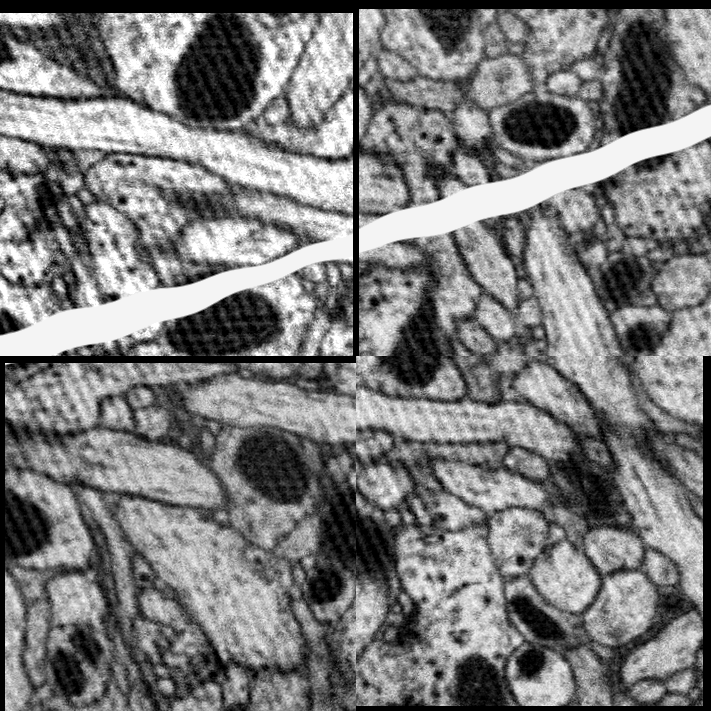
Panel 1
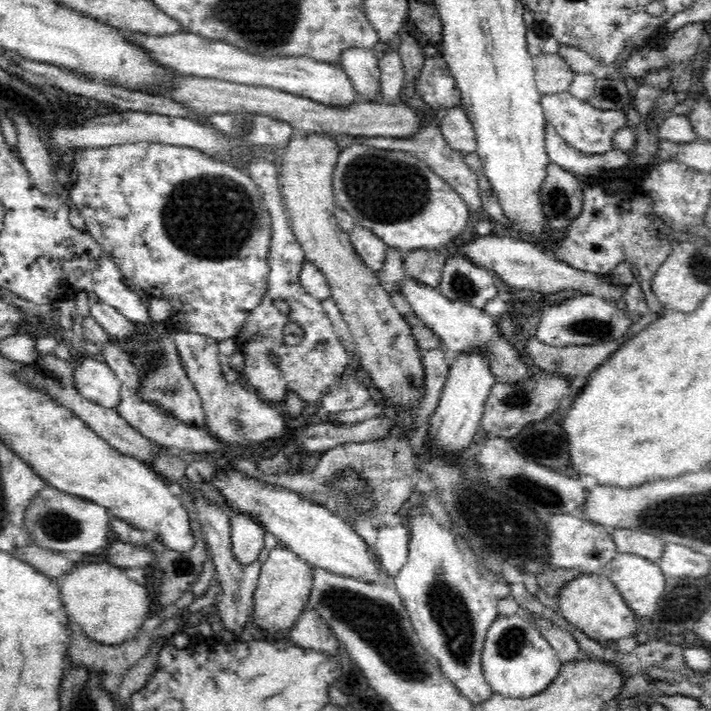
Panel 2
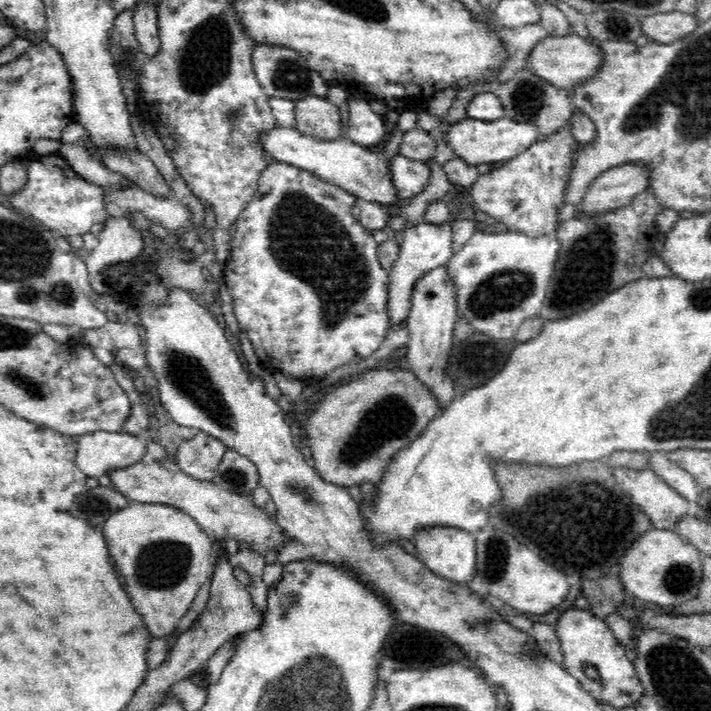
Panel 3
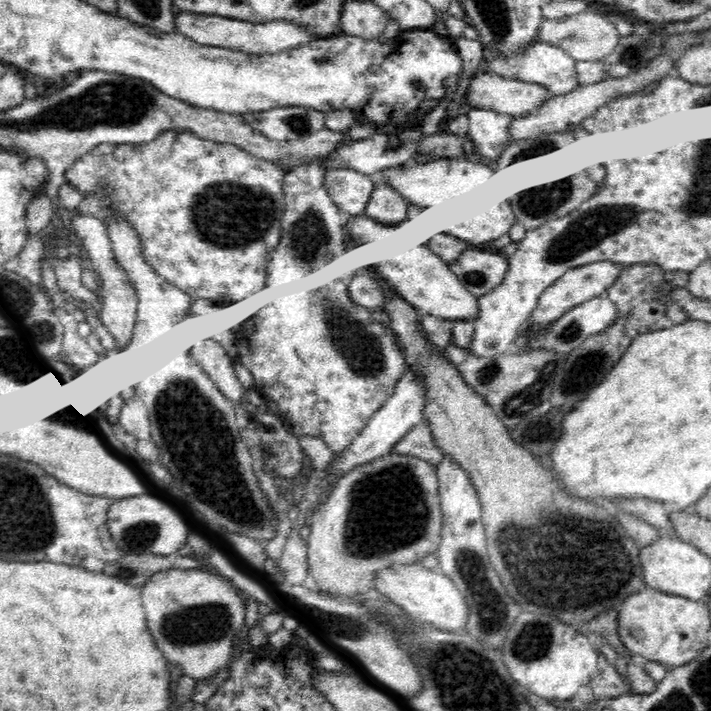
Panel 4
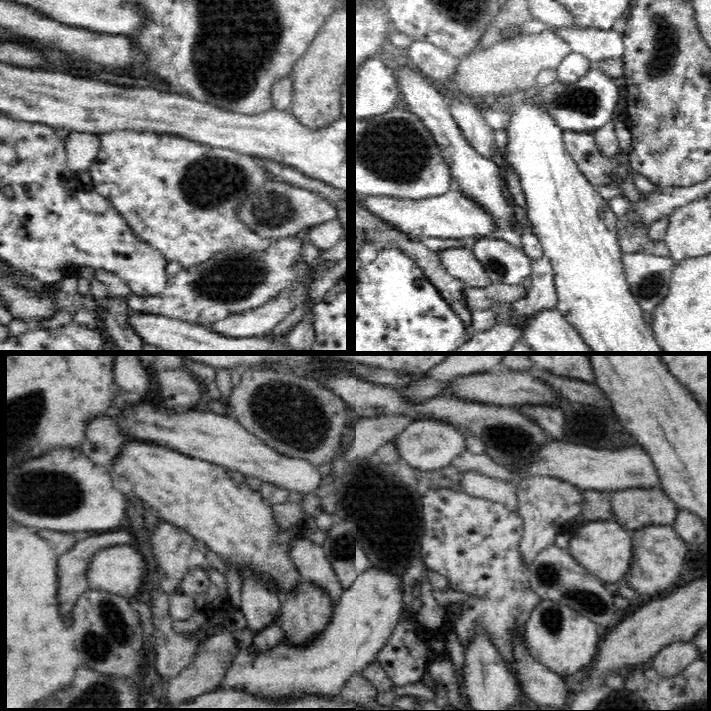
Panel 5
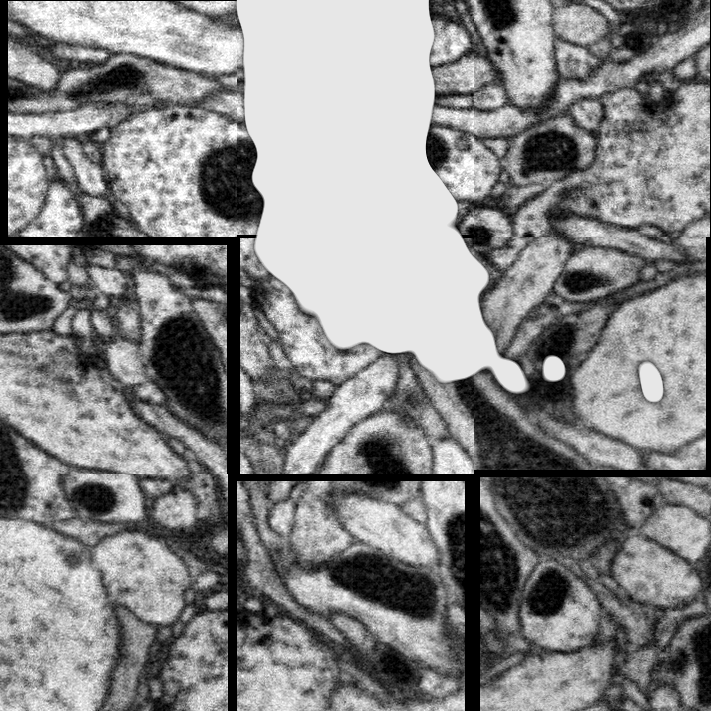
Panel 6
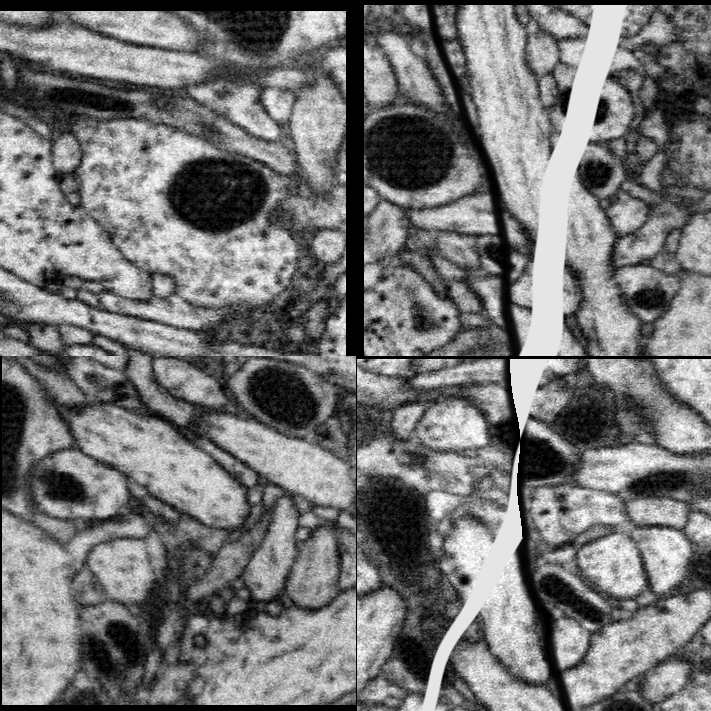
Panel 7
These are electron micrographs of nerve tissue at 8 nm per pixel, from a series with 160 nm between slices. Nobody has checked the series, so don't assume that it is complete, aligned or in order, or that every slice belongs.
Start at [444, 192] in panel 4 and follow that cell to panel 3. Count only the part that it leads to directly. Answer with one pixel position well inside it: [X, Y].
[481, 142]

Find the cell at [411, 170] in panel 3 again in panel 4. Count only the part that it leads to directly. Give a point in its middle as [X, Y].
[481, 272]

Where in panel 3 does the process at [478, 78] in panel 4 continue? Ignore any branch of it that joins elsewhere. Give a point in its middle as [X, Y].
[565, 60]

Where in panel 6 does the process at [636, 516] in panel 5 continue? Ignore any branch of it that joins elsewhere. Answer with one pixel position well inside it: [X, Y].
[701, 500]

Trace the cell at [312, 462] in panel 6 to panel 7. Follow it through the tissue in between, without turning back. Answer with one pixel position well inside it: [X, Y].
[270, 565]

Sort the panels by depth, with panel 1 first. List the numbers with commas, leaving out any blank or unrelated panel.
1, 5, 7, 2, 6, 4, 3

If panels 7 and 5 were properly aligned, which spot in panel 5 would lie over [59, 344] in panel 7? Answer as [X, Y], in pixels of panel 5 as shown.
[77, 335]

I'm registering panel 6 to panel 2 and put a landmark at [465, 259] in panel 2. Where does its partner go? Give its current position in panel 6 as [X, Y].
[488, 220]

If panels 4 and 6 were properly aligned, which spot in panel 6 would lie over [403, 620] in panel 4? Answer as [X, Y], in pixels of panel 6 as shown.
[396, 567]

